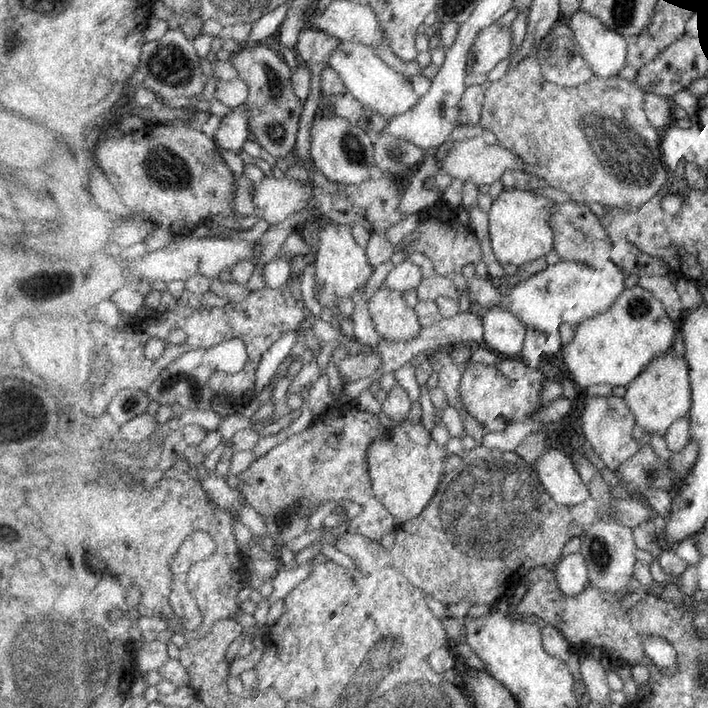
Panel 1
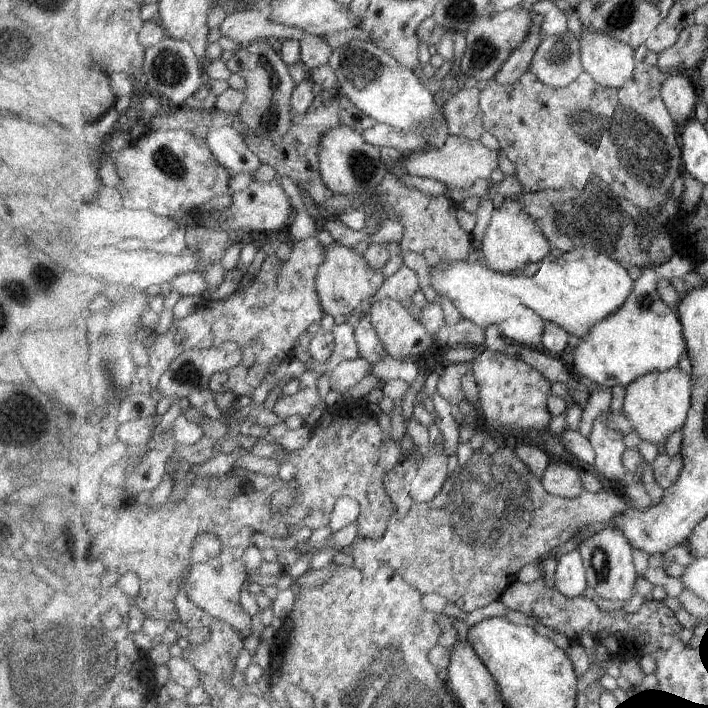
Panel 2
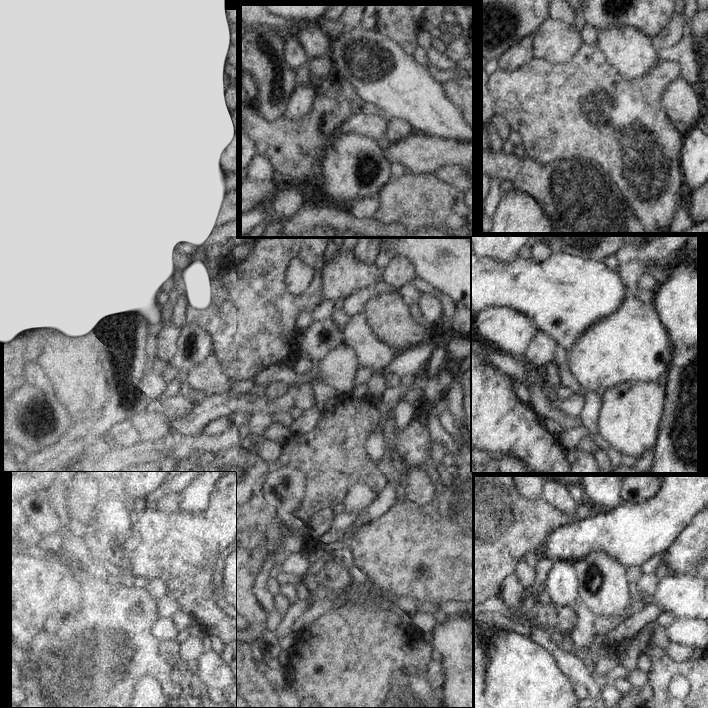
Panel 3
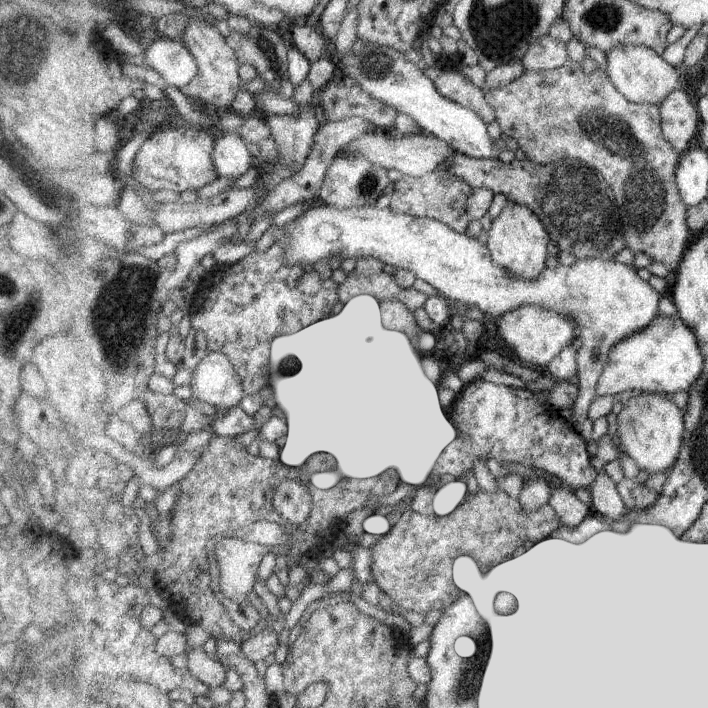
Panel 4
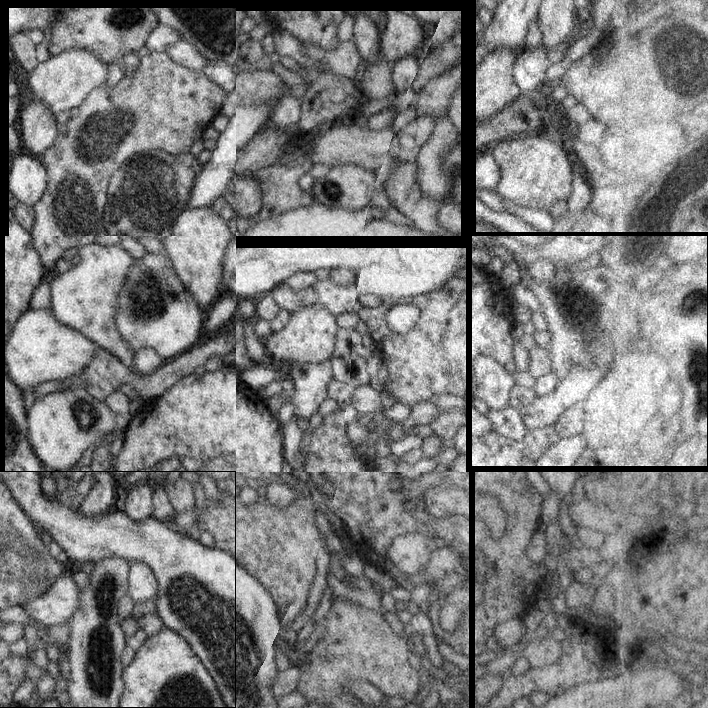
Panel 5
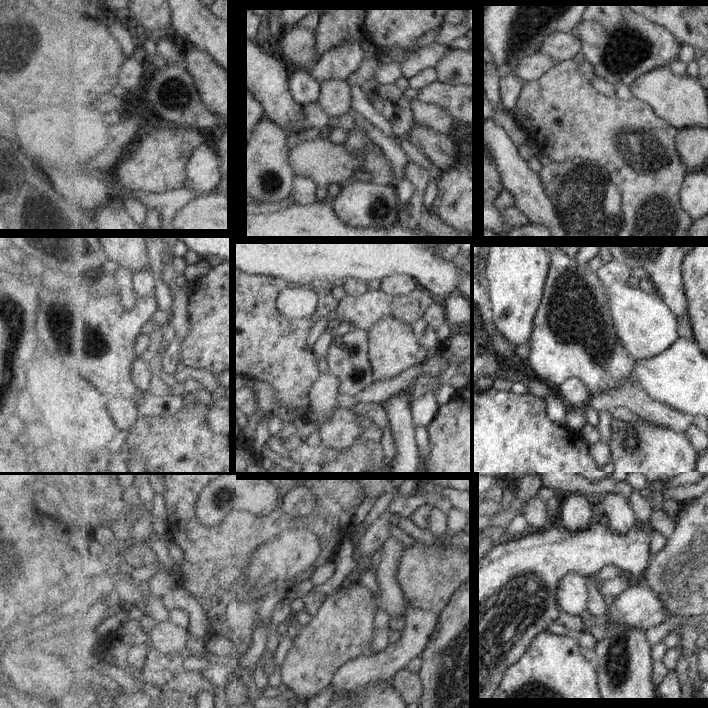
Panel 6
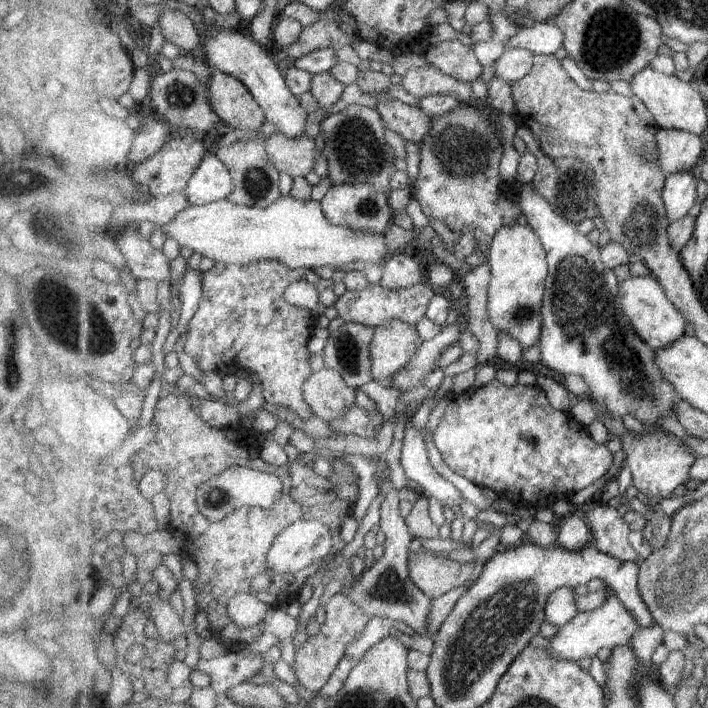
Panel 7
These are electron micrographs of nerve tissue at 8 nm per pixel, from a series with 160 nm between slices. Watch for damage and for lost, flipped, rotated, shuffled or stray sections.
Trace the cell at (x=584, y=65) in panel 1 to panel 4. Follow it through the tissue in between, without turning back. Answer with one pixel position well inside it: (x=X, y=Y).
(x=546, y=53)

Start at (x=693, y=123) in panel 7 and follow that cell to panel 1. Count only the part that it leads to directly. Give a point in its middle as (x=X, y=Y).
(x=606, y=51)

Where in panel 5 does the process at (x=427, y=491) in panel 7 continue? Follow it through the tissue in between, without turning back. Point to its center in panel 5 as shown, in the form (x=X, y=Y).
(x=309, y=382)

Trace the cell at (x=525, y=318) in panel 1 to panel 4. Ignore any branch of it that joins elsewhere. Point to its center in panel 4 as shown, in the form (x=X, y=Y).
(x=611, y=303)

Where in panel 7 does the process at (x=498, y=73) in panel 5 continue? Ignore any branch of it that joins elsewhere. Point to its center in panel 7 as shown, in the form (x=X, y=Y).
(x=230, y=100)

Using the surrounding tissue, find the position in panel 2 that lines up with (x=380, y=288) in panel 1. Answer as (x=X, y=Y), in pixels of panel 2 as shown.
(x=381, y=290)

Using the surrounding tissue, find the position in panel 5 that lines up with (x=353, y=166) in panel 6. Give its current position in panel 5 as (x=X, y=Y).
(x=356, y=156)

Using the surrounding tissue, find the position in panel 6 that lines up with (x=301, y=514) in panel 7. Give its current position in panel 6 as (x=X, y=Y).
(x=297, y=522)

